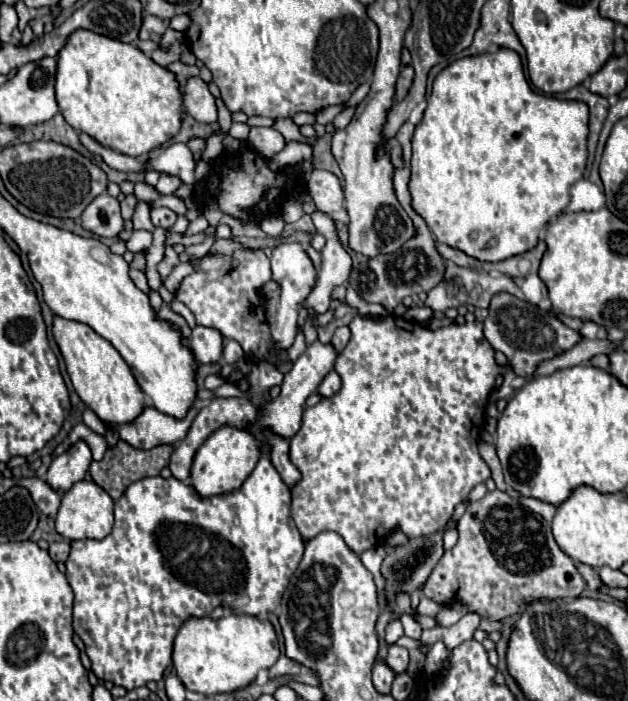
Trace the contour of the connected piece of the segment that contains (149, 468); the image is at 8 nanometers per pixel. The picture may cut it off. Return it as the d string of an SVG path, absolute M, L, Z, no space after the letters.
M119 440L115 448L107 448L103 460L99 460L99 462L93 460L91 462L89 474L91 474L95 484L99 484L113 500L117 500L129 484L133 484L141 478L147 478L147 476L159 476L159 472L169 464L171 452L173 452L173 446L169 446L169 444L159 444L155 448L143 450L143 448L135 448L135 446Z

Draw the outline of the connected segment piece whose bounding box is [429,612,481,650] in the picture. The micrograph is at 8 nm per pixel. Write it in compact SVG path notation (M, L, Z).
M467 612L457 624L449 626L449 628L433 628L429 634L437 636L437 640L443 640L447 644L447 648L455 648L457 644L469 640L473 636L473 632L479 628L481 616L477 612Z

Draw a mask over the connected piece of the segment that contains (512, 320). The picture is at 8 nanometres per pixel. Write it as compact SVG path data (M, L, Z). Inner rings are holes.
M499 292L491 298L489 314L483 324L485 324L485 336L487 336L489 344L495 350L503 352L507 356L509 364L513 366L513 372L523 378L533 378L533 370L539 362L549 360L555 354L561 354L565 350L573 348L581 340L579 332L567 328L551 312L531 306L529 302L519 300L507 292Z

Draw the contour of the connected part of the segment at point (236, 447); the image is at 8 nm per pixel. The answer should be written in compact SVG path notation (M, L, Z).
M219 428L215 430L203 446L197 450L193 468L191 468L191 484L201 496L215 496L215 494L225 494L243 484L247 476L253 472L255 464L259 462L261 456L261 442L257 436L249 430L239 430L239 428Z

